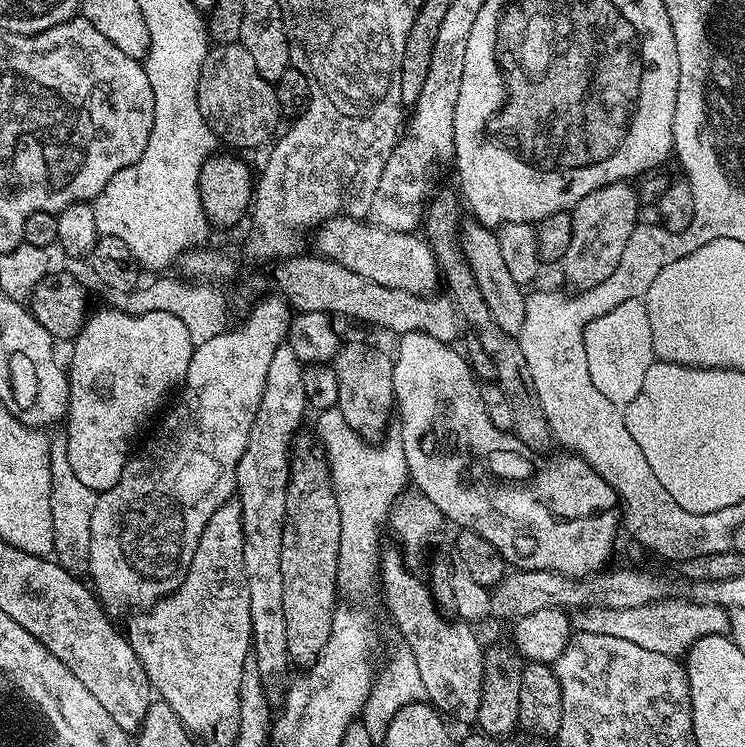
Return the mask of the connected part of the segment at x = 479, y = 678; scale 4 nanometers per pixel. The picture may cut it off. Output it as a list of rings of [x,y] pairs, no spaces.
[[[385,547],[380,554],[378,582],[384,586],[384,604],[404,639],[403,647],[418,662],[426,700],[437,712],[456,720],[475,721],[482,702],[485,645],[480,645],[471,623],[454,620],[436,607],[431,587],[412,576],[404,556],[396,548]]]

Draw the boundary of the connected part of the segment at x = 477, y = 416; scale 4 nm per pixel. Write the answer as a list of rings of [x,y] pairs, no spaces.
[[[406,332],[399,337],[399,340],[400,349],[394,352],[393,359],[393,390],[396,414],[397,417],[400,416],[398,431],[403,440],[403,449],[406,452],[409,479],[415,489],[428,497],[449,523],[452,521],[456,524],[455,527],[474,531],[482,538],[486,538],[486,541],[500,552],[505,565],[511,566],[513,569],[526,572],[546,570],[547,572],[557,572],[563,576],[588,576],[592,572],[601,571],[609,563],[607,560],[612,556],[612,547],[614,549],[617,547],[616,528],[618,532],[622,524],[616,491],[579,456],[575,454],[560,454],[564,456],[533,454],[522,447],[515,435],[498,430],[498,426],[494,426],[494,422],[490,422],[488,408],[482,402],[479,381],[475,380],[472,368],[468,365],[467,358],[463,356],[465,353],[459,347],[446,342],[438,342],[438,338],[429,336],[426,332]]]

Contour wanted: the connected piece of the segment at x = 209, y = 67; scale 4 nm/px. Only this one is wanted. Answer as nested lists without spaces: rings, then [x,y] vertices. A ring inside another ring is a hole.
[[[239,42],[213,47],[206,62],[202,62],[202,74],[198,74],[198,110],[202,110],[202,118],[212,128],[217,141],[224,143],[225,140],[236,148],[256,148],[264,143],[267,145],[277,135],[276,127],[279,126],[280,120],[282,121],[280,103],[276,97],[273,81],[258,74],[258,66],[254,66],[250,50],[246,50]]]

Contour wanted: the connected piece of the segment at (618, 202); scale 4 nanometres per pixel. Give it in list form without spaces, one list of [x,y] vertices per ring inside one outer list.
[[[621,182],[607,184],[582,198],[576,207],[571,209],[572,237],[570,246],[562,261],[564,280],[573,284],[573,289],[583,290],[598,286],[605,281],[619,264],[622,252],[630,242],[630,234],[636,228],[642,205],[637,189],[631,183]]]

